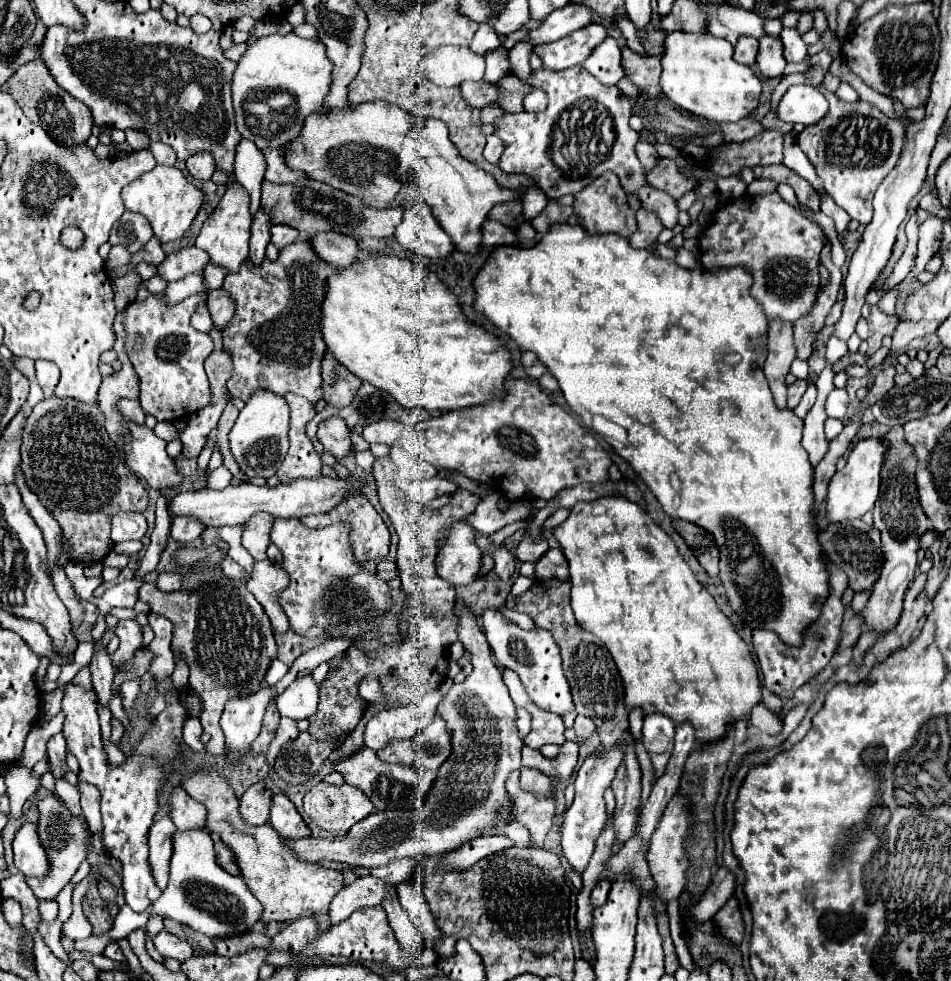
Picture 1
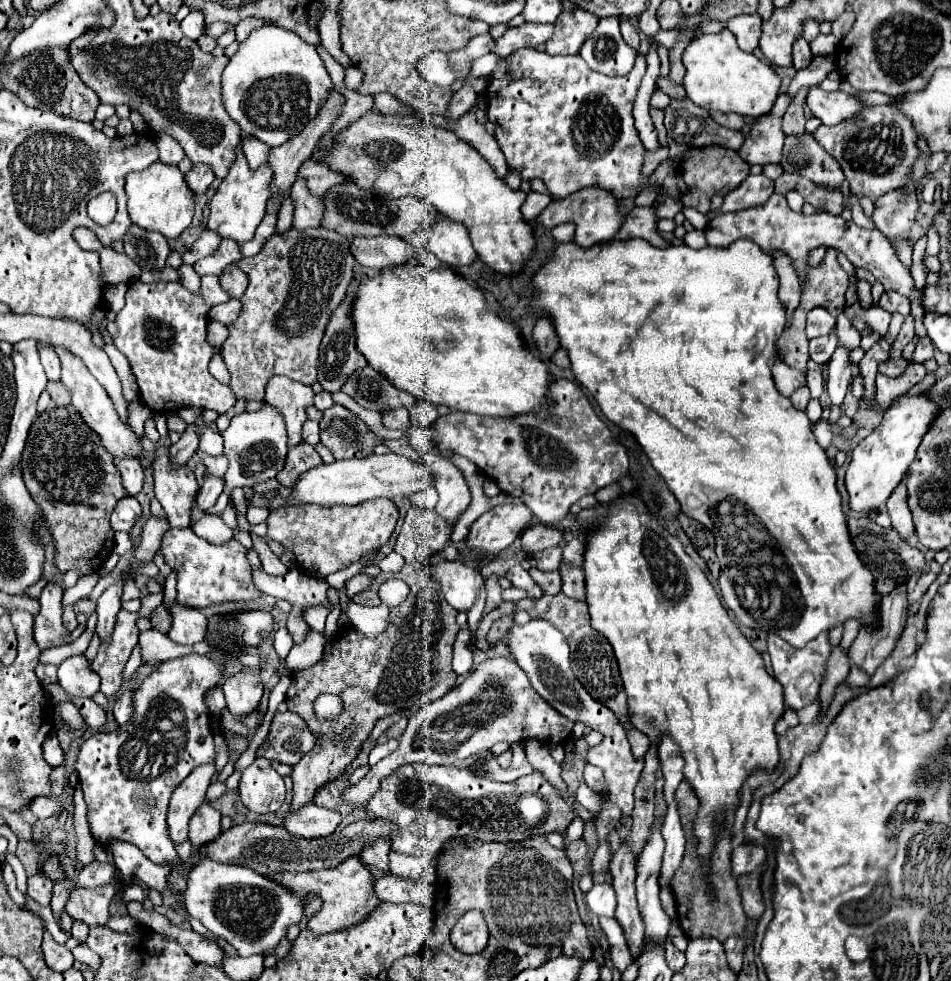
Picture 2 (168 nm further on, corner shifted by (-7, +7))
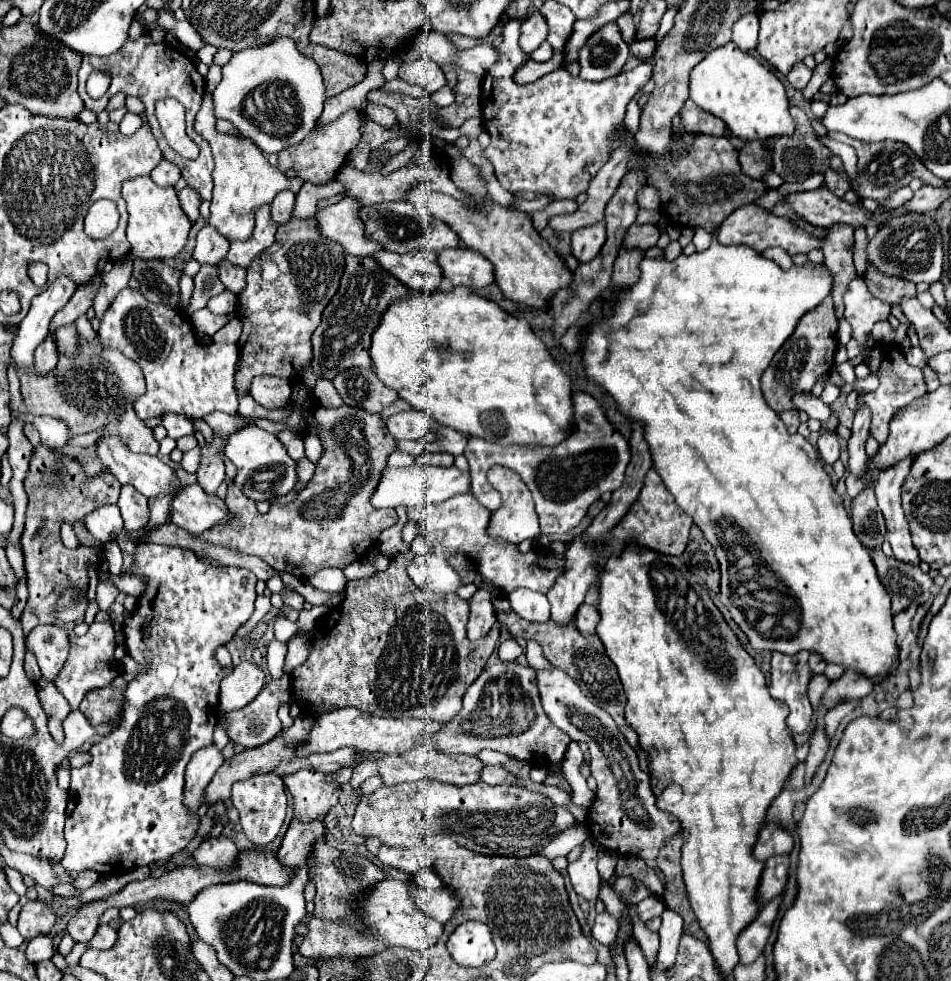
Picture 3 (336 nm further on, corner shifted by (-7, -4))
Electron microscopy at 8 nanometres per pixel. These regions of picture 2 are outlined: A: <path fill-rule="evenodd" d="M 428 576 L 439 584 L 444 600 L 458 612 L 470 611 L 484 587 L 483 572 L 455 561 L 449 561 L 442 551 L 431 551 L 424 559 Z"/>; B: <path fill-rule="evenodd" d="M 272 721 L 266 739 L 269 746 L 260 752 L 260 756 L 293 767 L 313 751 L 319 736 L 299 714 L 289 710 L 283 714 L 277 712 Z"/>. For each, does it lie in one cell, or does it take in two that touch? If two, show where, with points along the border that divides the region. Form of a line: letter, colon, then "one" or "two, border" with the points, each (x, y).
A: one
B: one

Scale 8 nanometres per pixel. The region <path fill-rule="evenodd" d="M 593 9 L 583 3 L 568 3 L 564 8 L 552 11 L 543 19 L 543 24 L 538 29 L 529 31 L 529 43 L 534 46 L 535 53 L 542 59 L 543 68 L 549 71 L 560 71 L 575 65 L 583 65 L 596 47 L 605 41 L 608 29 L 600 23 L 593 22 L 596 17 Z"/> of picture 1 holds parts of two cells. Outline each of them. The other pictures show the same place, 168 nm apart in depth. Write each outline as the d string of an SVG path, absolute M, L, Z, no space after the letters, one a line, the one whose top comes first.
M568 3L564 8L552 11L543 19L541 27L529 31L529 43L535 46L562 39L590 25L596 15L593 9L583 3Z
M592 22L583 29L572 32L552 43L535 45L535 53L542 59L543 68L560 71L575 65L583 65L596 47L609 37L608 29Z

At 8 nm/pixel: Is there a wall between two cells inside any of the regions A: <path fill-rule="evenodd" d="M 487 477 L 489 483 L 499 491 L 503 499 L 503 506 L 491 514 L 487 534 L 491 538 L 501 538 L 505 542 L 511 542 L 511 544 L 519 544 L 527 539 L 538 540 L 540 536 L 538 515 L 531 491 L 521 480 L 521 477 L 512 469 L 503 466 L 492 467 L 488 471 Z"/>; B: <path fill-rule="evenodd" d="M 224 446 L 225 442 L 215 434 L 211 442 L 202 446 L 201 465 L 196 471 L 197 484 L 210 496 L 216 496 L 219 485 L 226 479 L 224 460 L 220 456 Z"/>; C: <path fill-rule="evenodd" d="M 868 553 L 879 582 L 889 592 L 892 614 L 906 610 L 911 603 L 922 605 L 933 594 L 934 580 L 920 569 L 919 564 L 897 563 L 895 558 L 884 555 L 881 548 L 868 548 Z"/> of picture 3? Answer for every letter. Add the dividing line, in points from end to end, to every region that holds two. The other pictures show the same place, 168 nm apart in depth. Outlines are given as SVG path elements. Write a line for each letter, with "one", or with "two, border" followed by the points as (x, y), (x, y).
A: one
B: one
C: one

